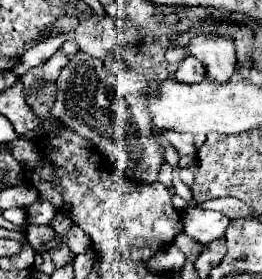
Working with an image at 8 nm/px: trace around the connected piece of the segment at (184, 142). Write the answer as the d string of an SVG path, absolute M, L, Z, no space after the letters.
M166 131L164 137L176 147L176 151L180 155L188 155L188 153L196 153L198 149L194 147L194 141L192 141L192 135L184 135L184 133L174 133L174 131Z

